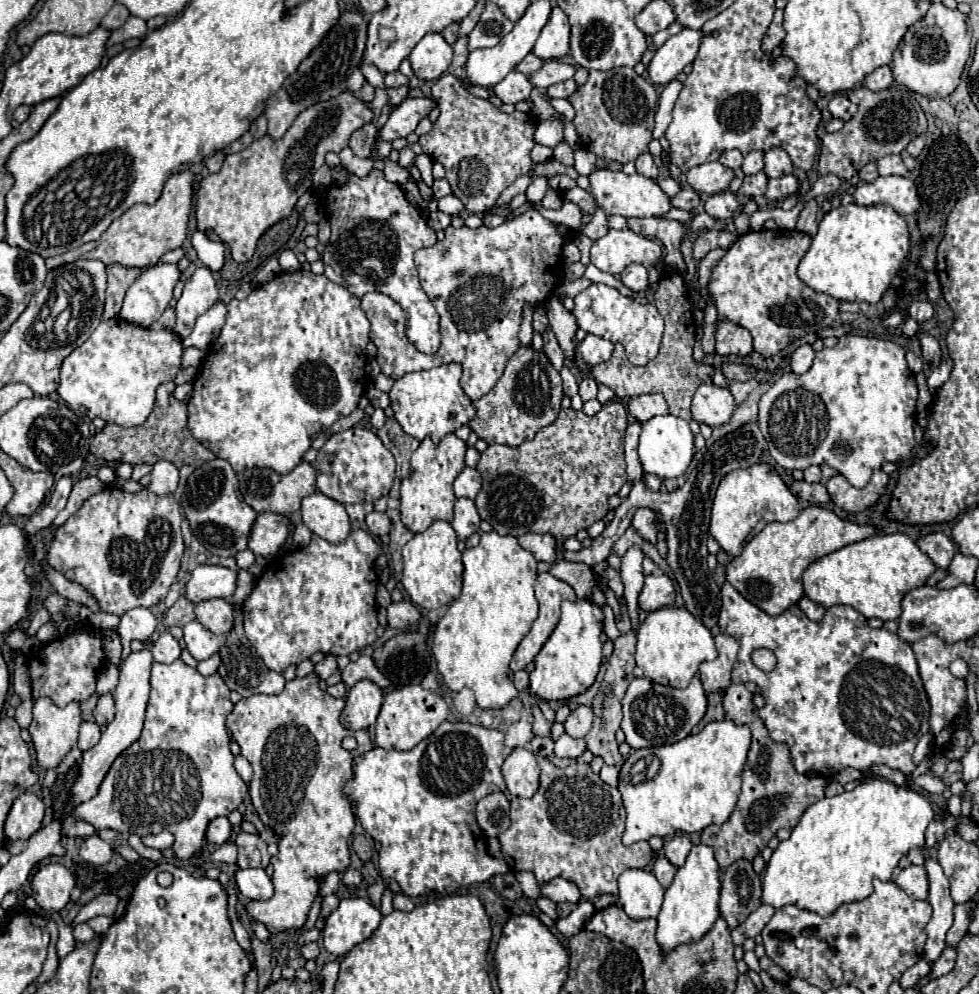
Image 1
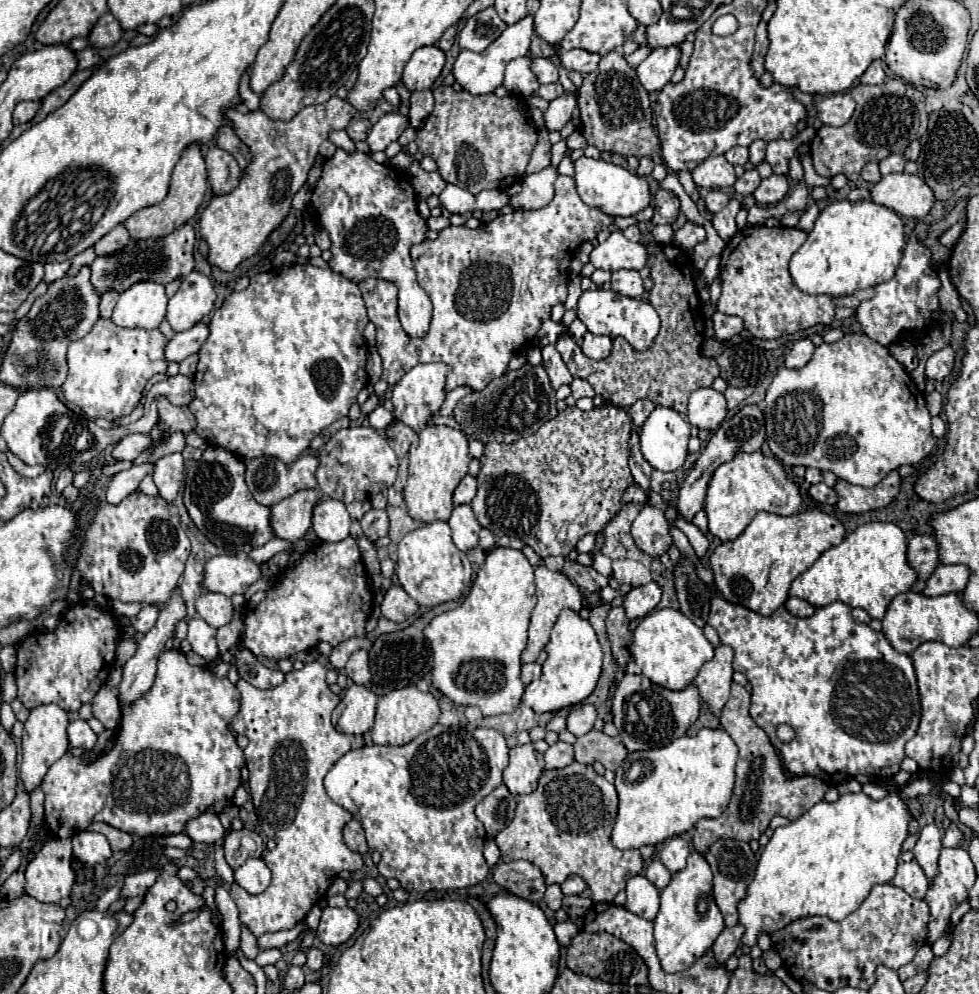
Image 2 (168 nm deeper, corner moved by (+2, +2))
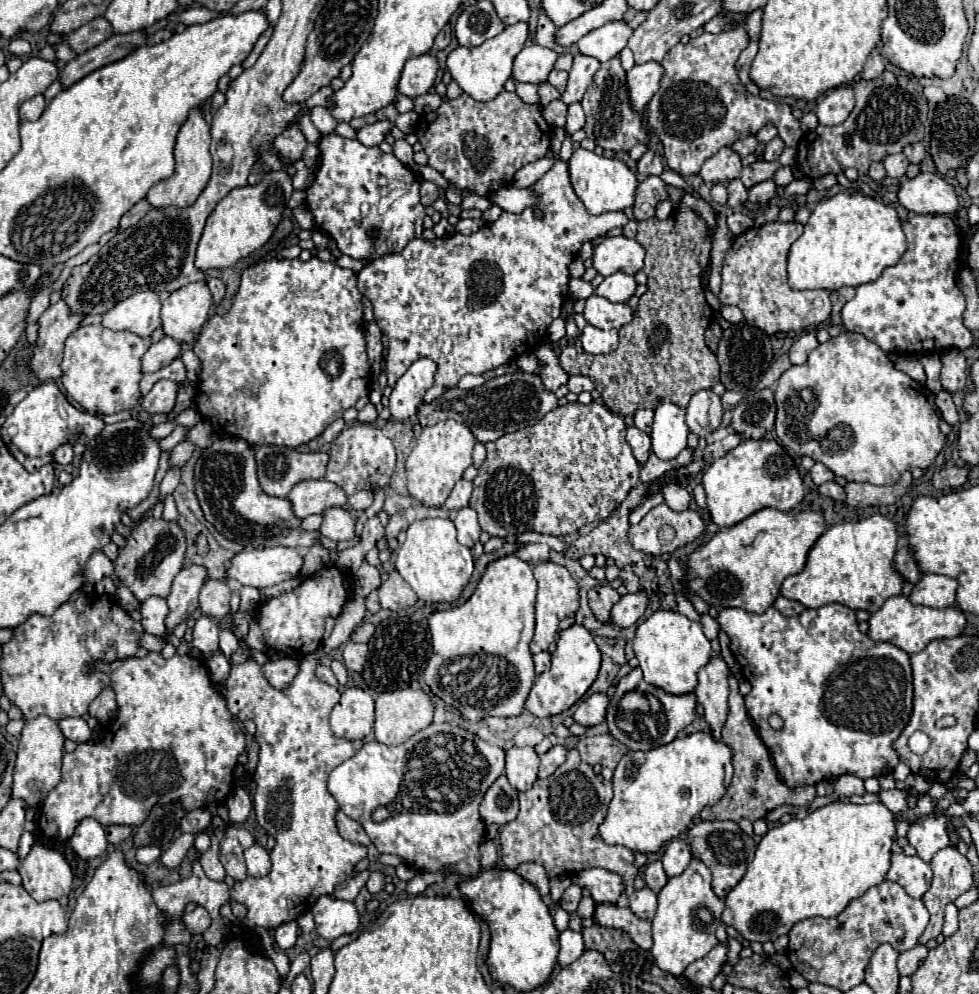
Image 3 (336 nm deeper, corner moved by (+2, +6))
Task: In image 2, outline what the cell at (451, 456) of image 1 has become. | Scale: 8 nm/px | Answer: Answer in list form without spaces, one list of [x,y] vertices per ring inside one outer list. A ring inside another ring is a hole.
[[[425,426],[419,432],[419,442],[409,450],[409,478],[403,488],[407,512],[413,520],[435,522],[447,520],[453,510],[453,490],[467,474],[469,450],[467,436],[451,426]]]

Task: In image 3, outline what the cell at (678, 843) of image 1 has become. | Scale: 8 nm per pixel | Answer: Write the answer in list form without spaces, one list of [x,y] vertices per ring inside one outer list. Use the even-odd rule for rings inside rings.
[[[675,838],[675,840],[671,840],[671,842],[667,844],[661,862],[663,862],[665,874],[667,874],[669,878],[679,876],[679,874],[683,874],[683,870],[685,870],[685,868],[689,866],[689,862],[691,862],[691,850],[689,850],[689,846],[687,846],[683,840]]]

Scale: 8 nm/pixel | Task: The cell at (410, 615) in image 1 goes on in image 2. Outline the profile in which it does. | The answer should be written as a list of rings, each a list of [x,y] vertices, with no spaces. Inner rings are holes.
[[[391,586],[381,602],[381,614],[391,622],[405,622],[417,610],[419,604],[401,586]]]

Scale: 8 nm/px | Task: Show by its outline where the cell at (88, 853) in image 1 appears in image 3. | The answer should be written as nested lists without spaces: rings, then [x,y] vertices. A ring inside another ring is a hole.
[[[83,818],[77,824],[73,836],[69,838],[69,844],[77,852],[79,858],[83,858],[83,860],[97,858],[107,848],[105,830],[103,830],[103,826],[95,818]]]

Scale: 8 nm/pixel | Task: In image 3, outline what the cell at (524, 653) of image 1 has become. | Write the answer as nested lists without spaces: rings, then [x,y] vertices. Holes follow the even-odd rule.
[[[541,562],[535,566],[535,580],[539,582],[539,590],[537,590],[537,626],[535,626],[535,636],[531,642],[533,654],[547,650],[549,644],[555,642],[559,622],[567,616],[573,616],[579,608],[579,588],[573,576],[567,572],[567,568],[553,562]]]

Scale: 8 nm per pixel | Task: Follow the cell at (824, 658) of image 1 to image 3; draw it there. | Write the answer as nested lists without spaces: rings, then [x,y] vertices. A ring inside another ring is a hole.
[[[827,604],[827,606],[821,606],[817,610],[803,610],[799,616],[793,616],[793,618],[785,618],[781,616],[773,606],[763,612],[763,614],[751,614],[747,610],[741,610],[741,608],[725,608],[719,612],[717,616],[717,622],[721,626],[721,630],[725,630],[731,638],[731,650],[733,650],[733,656],[737,660],[737,664],[741,666],[741,672],[743,676],[751,682],[751,692],[745,696],[745,708],[747,708],[747,714],[751,716],[755,728],[757,728],[757,734],[759,738],[763,740],[765,746],[769,746],[769,752],[771,752],[771,758],[773,758],[773,764],[779,772],[779,776],[783,778],[783,782],[793,790],[797,786],[807,786],[807,784],[819,784],[823,780],[837,780],[839,776],[843,774],[853,774],[861,780],[867,780],[867,778],[879,778],[887,772],[893,772],[893,768],[899,764],[899,758],[893,750],[893,742],[897,740],[897,736],[901,734],[901,730],[907,726],[909,722],[909,716],[911,716],[911,700],[913,700],[913,684],[911,684],[911,666],[909,666],[909,656],[889,644],[889,642],[873,642],[867,638],[867,634],[859,632],[859,626],[857,626],[857,618],[855,618],[855,612],[843,604]],[[771,714],[779,714],[783,718],[783,728],[781,730],[773,730],[769,726],[769,716]]]

